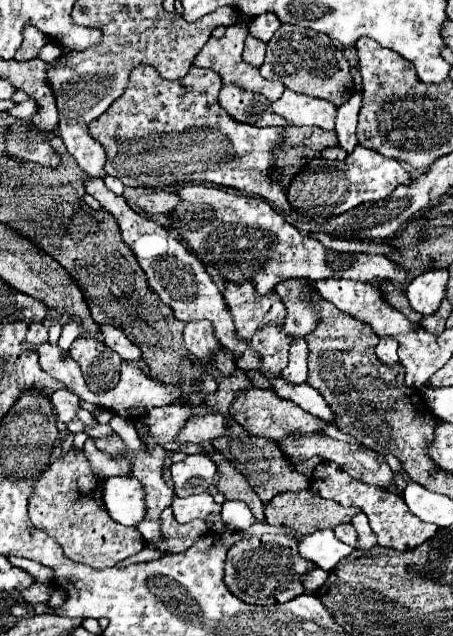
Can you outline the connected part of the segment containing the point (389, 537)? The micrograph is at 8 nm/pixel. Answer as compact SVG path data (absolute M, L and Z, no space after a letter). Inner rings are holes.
M321 462L311 476L311 488L327 500L335 500L341 506L355 506L359 510L363 510L369 518L369 524L373 528L373 532L377 534L377 544L379 546L389 546L395 550L411 550L417 548L419 544L427 542L435 532L437 526L435 524L427 524L423 520L419 520L403 502L401 496L383 490L379 486L367 486L355 478L351 478L343 468L337 468L335 464L329 462Z

